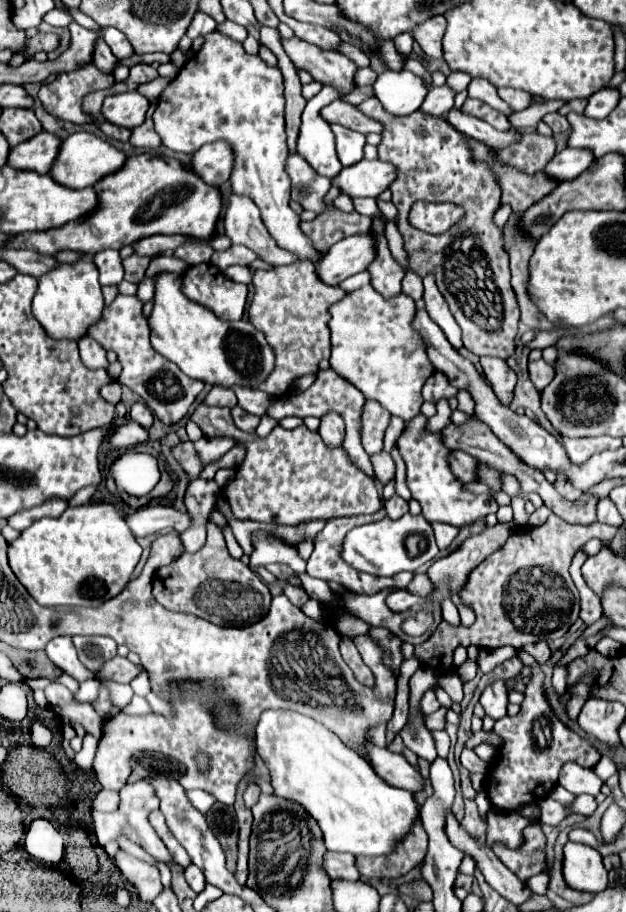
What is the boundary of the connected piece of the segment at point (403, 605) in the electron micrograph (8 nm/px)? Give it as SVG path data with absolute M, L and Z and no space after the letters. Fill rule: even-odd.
M395 590L387 596L387 606L389 610L397 610L397 612L405 612L409 608L413 608L415 604L423 604L425 598L419 598L407 590Z

